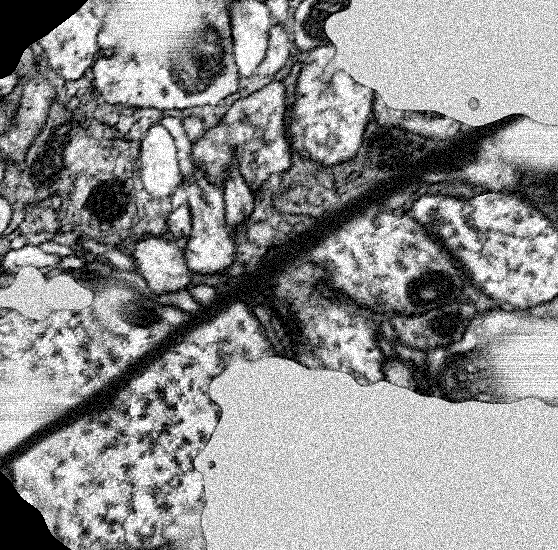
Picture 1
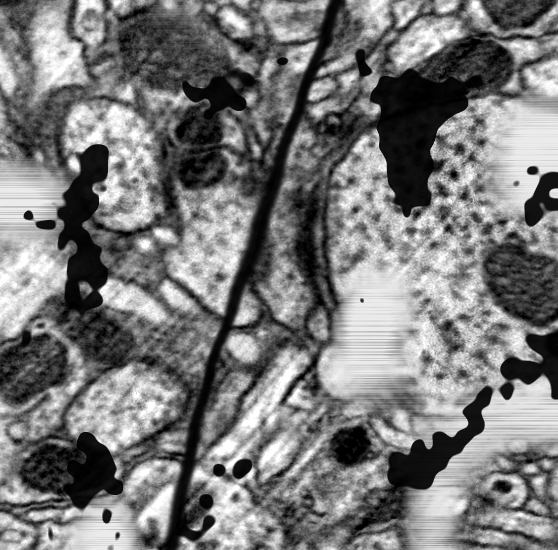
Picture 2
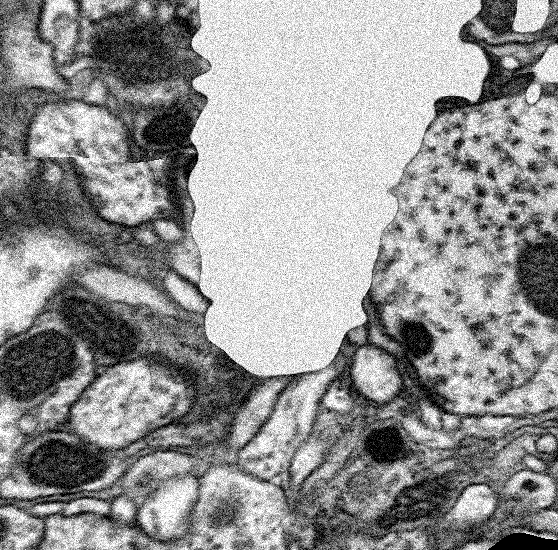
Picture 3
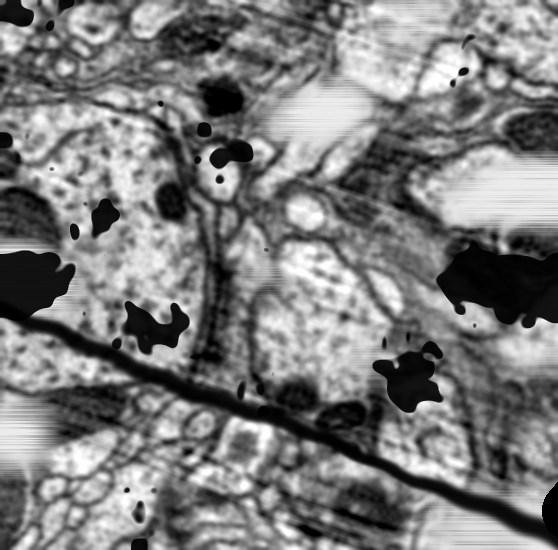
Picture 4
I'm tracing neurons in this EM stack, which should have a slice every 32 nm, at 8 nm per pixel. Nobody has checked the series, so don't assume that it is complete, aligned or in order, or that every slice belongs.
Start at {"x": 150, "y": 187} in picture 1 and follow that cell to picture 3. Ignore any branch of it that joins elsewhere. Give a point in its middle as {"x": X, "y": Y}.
{"x": 310, "y": 457}

